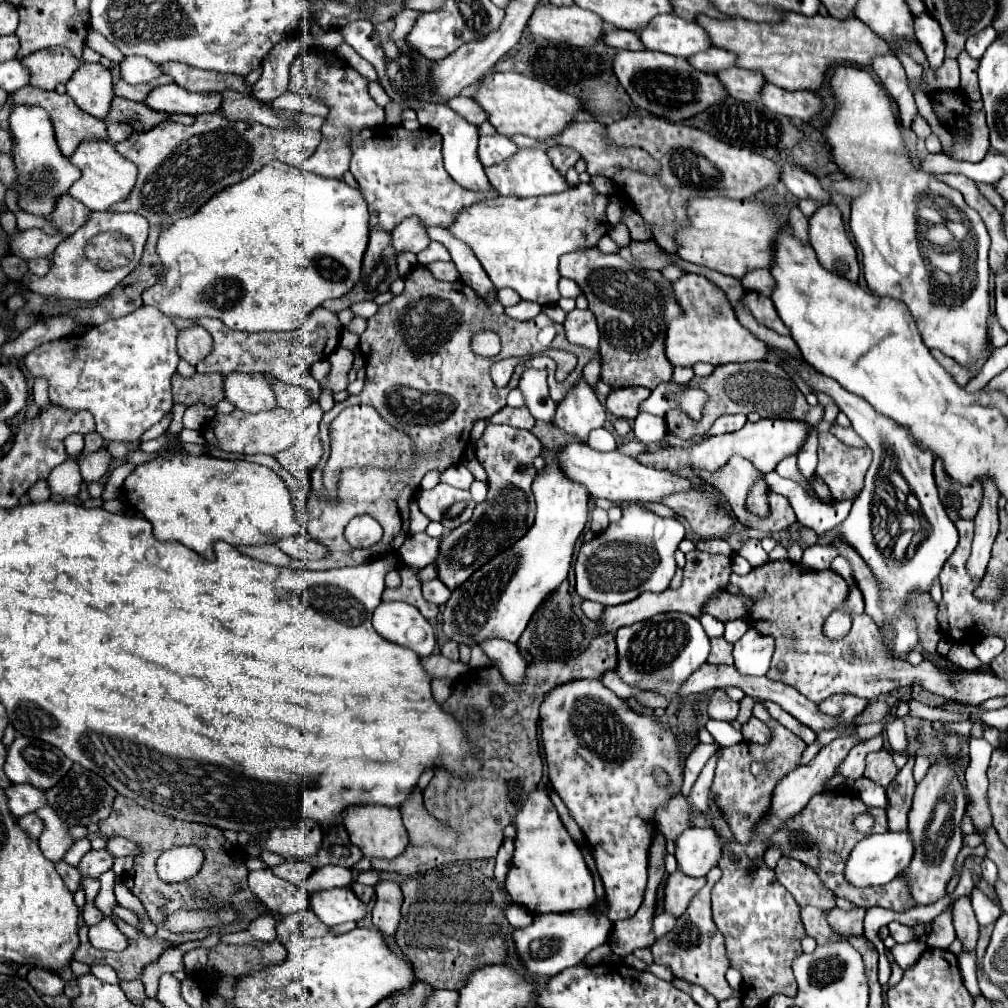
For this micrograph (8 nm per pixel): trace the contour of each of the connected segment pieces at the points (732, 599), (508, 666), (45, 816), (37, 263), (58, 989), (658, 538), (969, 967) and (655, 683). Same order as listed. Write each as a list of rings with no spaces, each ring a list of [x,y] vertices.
[[[720,591],[716,593],[708,605],[706,605],[706,613],[714,615],[720,621],[732,621],[732,619],[746,619],[748,611],[752,609],[754,601],[742,595],[732,595],[728,591]]]
[[[490,639],[490,641],[484,641],[480,647],[490,657],[492,665],[500,669],[500,673],[508,685],[518,687],[524,683],[528,663],[524,661],[524,657],[520,655],[520,651],[514,643],[508,643],[504,639]]]
[[[44,805],[44,809],[38,809],[38,817],[44,821],[44,833],[38,839],[40,849],[46,859],[50,859],[52,863],[60,863],[66,851],[74,843],[74,839],[68,833],[68,825],[56,815],[56,811],[50,805]]]
[[[38,258],[28,262],[29,271],[39,277],[44,277],[49,272],[49,265],[49,261],[46,258]]]
[[[40,967],[30,969],[28,983],[44,995],[60,995],[66,985],[64,979],[56,971],[48,971],[48,969],[40,969]]]
[[[634,503],[622,507],[622,519],[616,523],[610,523],[604,533],[598,533],[590,543],[584,543],[578,559],[576,559],[576,591],[582,599],[598,601],[602,605],[622,605],[632,599],[636,599],[644,591],[660,593],[668,589],[670,579],[676,573],[676,561],[674,553],[678,549],[678,543],[684,539],[684,525],[678,519],[660,517],[646,507]]]
[[[964,951],[962,955],[958,955],[958,961],[960,961],[960,973],[964,985],[976,997],[980,993],[976,981],[976,951]]]
[[[660,613],[652,619],[620,627],[616,633],[618,645],[618,669],[616,673],[628,683],[642,689],[658,689],[668,701],[672,701],[690,673],[694,673],[710,653],[710,639],[704,633],[700,621],[686,613]]]

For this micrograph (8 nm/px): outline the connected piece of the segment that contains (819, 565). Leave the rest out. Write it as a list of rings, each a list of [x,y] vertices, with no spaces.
[[[812,545],[808,549],[804,549],[804,557],[802,561],[810,567],[810,569],[816,569],[816,571],[822,571],[822,569],[830,569],[830,563],[832,559],[836,557],[836,549],[832,545]]]

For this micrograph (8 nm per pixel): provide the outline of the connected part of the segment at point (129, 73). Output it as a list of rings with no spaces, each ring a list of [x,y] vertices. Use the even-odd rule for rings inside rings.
[[[126,57],[120,63],[122,79],[128,83],[148,83],[162,75],[162,69],[148,61],[146,57]]]

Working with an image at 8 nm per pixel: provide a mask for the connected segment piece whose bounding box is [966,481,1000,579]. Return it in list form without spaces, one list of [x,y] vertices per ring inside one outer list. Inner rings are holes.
[[[988,481],[984,483],[984,501],[974,519],[974,539],[972,539],[972,553],[966,563],[966,571],[972,579],[980,579],[986,573],[986,565],[990,559],[992,543],[998,535],[998,501],[996,487]]]

